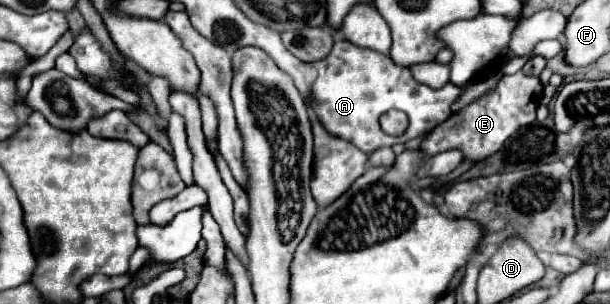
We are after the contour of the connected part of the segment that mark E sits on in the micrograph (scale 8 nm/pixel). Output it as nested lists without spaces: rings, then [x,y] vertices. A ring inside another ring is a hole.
[[[522,70],[512,76],[502,76],[496,90],[482,96],[480,100],[466,106],[462,112],[452,114],[446,122],[436,126],[426,140],[422,142],[420,150],[426,156],[434,156],[444,150],[462,150],[468,160],[484,160],[486,156],[496,154],[504,142],[522,126],[528,126],[536,120],[536,108],[542,98],[542,82],[536,76],[526,76]]]

